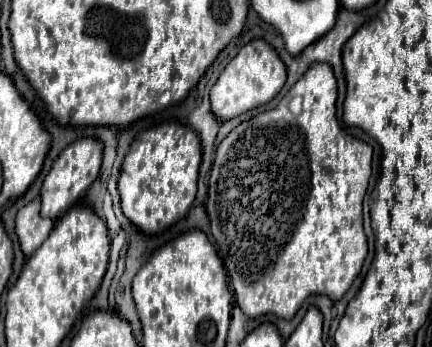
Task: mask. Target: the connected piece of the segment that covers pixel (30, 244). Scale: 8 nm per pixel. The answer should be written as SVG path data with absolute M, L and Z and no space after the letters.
M40 199L30 201L16 215L16 233L20 237L20 245L26 257L30 257L38 249L38 245L42 245L52 229L54 221L40 217Z

